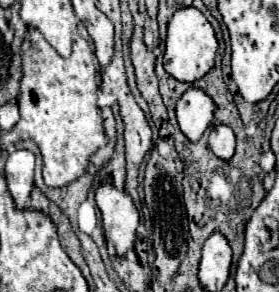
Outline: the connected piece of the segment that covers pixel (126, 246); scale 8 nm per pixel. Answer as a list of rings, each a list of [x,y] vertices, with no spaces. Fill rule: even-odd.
[[[105,178],[95,192],[95,200],[97,208],[101,210],[107,240],[111,240],[119,256],[125,256],[125,252],[133,248],[135,232],[139,226],[139,212],[131,196],[125,190],[113,186],[109,178]]]

